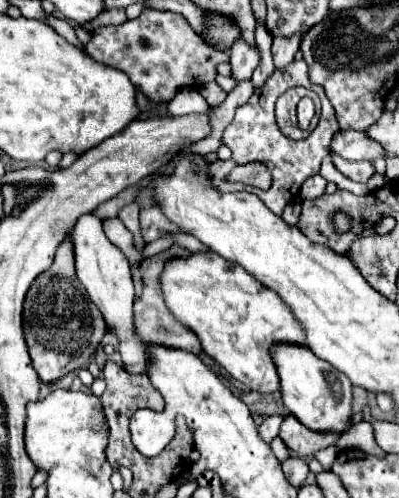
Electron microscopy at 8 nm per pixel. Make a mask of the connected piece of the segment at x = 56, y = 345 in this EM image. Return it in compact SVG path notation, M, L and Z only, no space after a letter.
M63 241L59 245L53 265L29 287L23 309L23 331L33 367L43 383L53 383L85 367L101 343L105 335L105 319L83 291L83 285L75 279L71 243Z

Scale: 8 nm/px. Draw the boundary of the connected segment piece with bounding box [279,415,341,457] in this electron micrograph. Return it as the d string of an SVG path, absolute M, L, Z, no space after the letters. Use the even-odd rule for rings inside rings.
M287 415L283 419L283 423L281 423L279 437L293 451L293 455L307 457L307 455L315 455L319 449L335 445L337 439L341 437L341 433L335 433L335 431L311 431L309 427L301 425L299 419L295 419L293 415Z

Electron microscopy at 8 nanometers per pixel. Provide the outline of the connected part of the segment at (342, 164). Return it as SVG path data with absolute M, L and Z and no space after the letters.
M337 155L337 157L333 157L333 163L345 177L359 181L359 183L365 183L375 173L375 169L369 161L347 161L341 155Z

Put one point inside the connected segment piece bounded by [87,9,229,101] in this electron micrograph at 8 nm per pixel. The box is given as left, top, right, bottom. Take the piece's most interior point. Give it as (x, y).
(156, 49)

